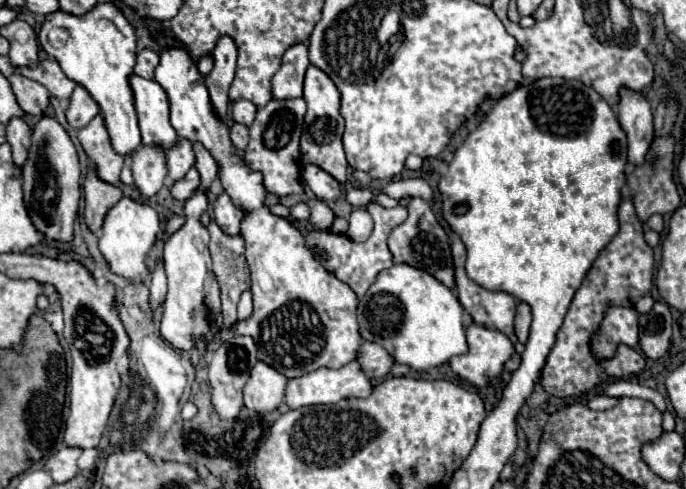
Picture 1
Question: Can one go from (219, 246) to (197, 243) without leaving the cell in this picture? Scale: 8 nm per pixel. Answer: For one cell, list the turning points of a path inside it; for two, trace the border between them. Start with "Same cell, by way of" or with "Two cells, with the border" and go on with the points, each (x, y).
Two cells, with the border (207, 228), (210, 236), (208, 249), (212, 258), (213, 270), (216, 274), (221, 289), (221, 308), (224, 326)

